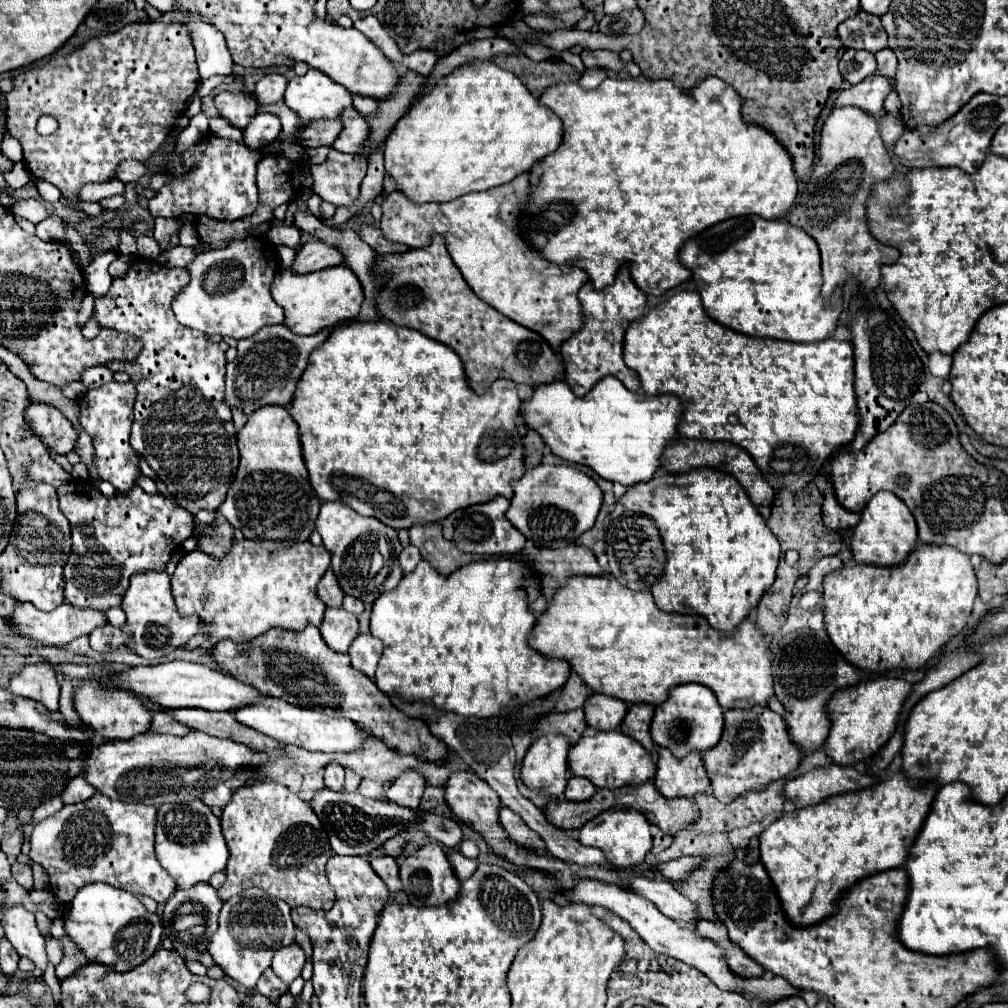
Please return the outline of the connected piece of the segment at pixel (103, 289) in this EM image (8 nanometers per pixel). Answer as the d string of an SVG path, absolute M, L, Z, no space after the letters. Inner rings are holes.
M103 253L103 255L97 255L95 261L83 271L85 275L85 283L87 283L87 291L93 295L93 297L105 297L109 293L109 287L111 287L111 281L113 277L109 275L107 267L119 259L119 253Z

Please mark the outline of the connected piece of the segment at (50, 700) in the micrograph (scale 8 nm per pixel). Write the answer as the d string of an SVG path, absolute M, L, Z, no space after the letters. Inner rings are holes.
M49 663L29 665L23 671L15 673L11 677L9 689L19 697L43 703L51 713L57 713L59 685L55 679L55 671L49 667Z

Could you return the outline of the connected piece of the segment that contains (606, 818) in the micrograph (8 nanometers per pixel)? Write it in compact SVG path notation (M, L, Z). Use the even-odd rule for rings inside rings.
M611 809L607 813L601 813L599 817L587 821L579 829L579 843L603 849L603 853L607 853L607 859L615 867L625 869L625 867L641 865L645 855L651 851L651 825L645 819L645 815L639 813L639 811L633 811L633 809Z

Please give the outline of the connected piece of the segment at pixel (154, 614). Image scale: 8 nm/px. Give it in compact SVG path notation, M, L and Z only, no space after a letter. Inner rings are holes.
M165 571L137 573L135 577L131 577L131 583L123 597L121 607L127 613L127 623L123 625L123 631L133 635L131 641L127 643L127 647L131 651L135 651L137 655L151 659L151 661L171 653L173 649L177 649L181 645L187 645L187 641L193 635L197 635L197 631L199 631L199 623L201 623L199 617L179 615L179 611L173 603L171 577Z

